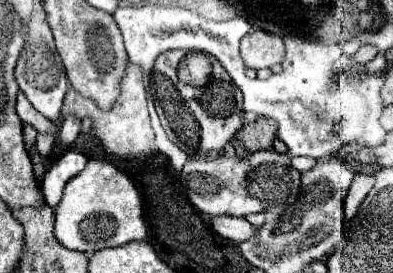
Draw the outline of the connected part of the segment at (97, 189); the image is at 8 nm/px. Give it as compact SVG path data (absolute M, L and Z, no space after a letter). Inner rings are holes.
M91 159L89 165L65 187L63 199L55 209L55 237L65 247L83 253L147 239L141 197L131 179L113 163Z

